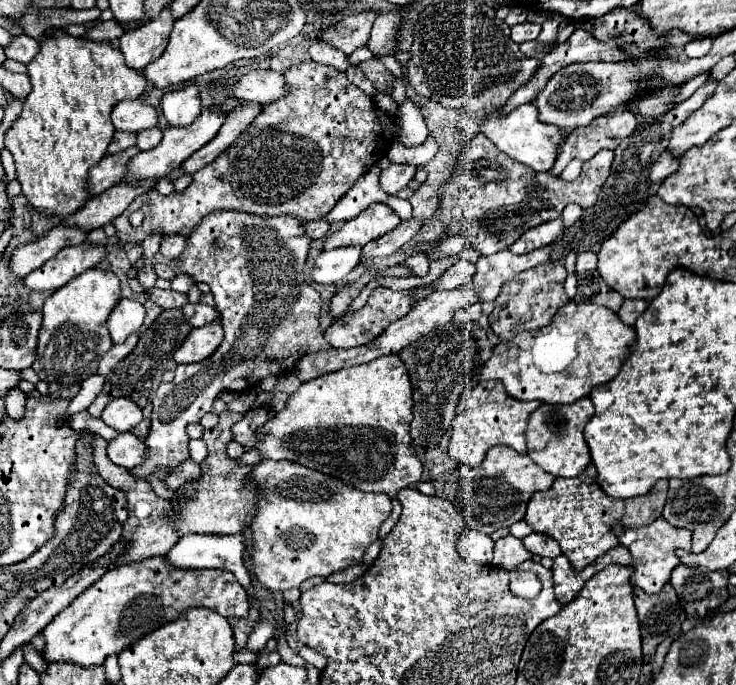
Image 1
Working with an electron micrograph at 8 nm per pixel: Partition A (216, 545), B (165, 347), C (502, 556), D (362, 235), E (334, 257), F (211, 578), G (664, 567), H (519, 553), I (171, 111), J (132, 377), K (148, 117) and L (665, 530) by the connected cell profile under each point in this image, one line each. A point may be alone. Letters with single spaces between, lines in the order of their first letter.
A
B J
C H
D
E
F
G L
I
K

